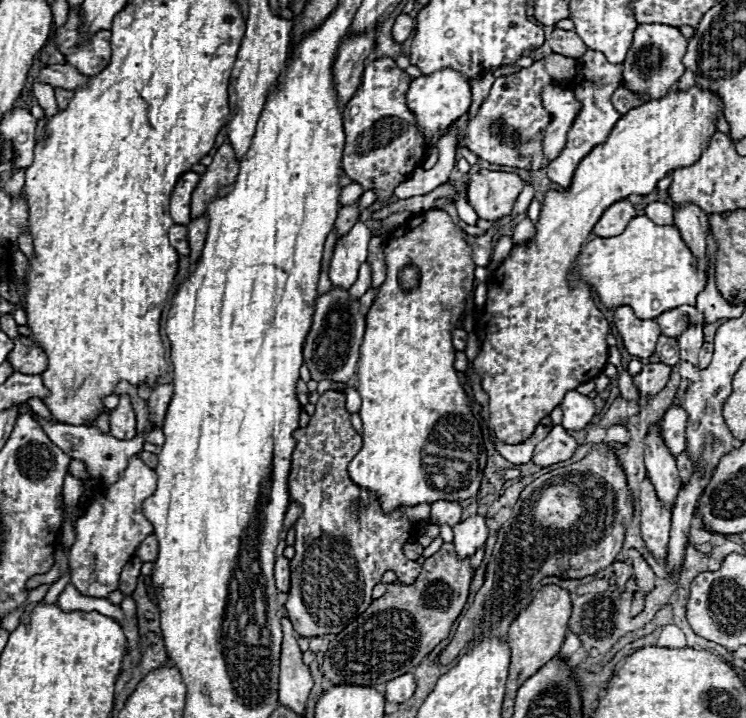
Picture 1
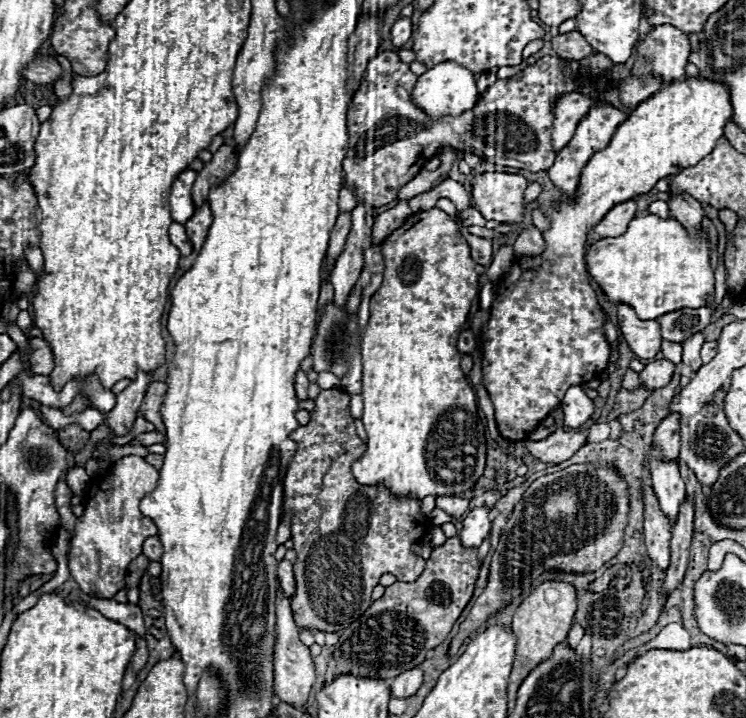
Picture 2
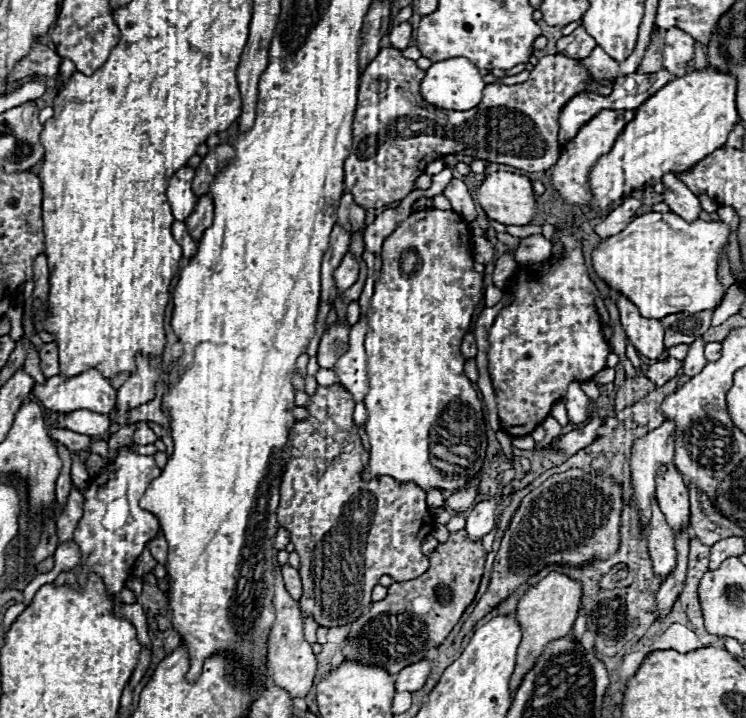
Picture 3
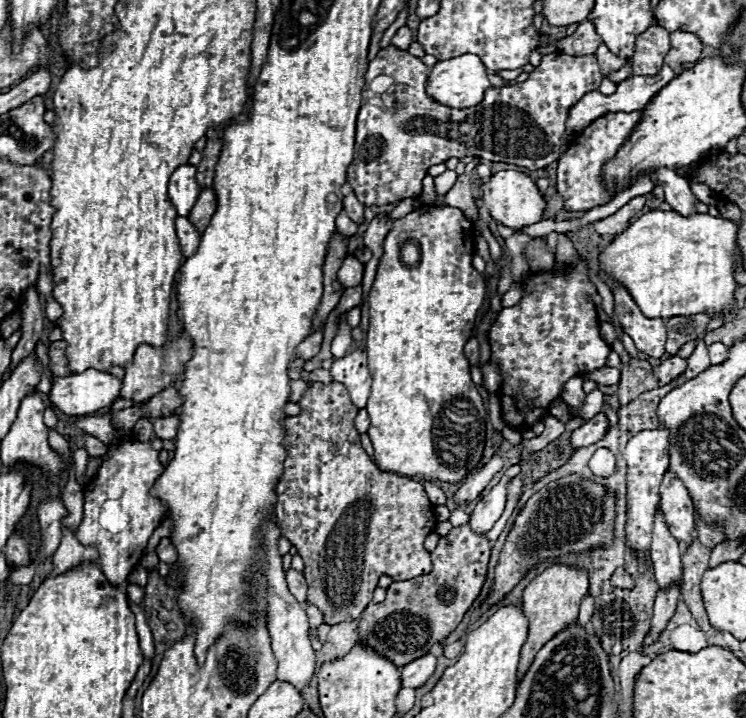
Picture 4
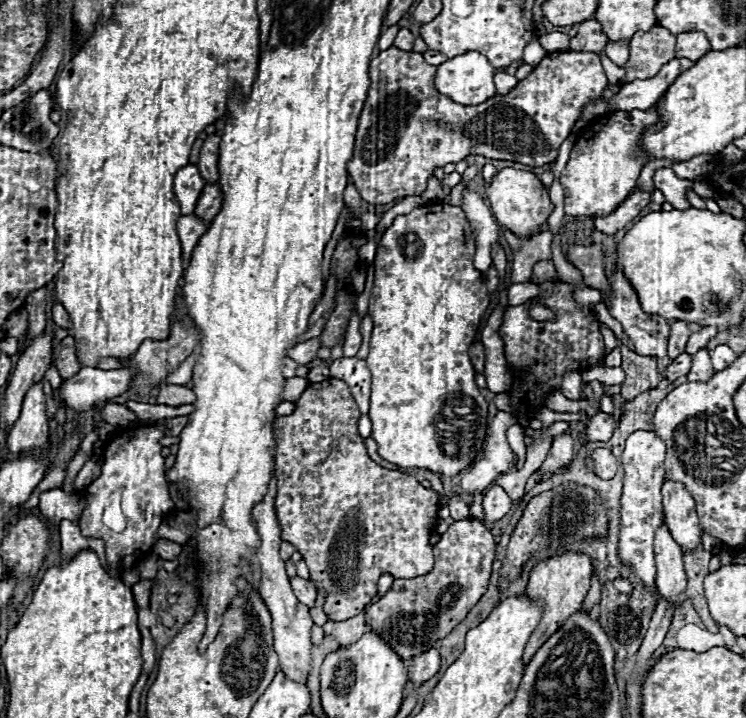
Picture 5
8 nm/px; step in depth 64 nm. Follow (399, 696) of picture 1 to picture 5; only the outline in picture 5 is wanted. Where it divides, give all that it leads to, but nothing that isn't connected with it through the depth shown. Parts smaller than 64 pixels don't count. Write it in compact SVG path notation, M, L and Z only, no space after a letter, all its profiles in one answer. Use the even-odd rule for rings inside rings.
M430 648L414 658L414 662L408 666L408 680L414 684L422 684L430 680L440 668L440 654L436 648Z

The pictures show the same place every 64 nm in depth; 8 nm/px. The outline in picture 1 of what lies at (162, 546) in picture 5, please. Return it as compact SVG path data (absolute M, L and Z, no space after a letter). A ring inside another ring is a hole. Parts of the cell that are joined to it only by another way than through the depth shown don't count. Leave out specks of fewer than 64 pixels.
M150 534L146 536L146 540L136 548L136 558L140 558L142 562L154 562L156 556L158 556L158 542L156 542L156 536Z

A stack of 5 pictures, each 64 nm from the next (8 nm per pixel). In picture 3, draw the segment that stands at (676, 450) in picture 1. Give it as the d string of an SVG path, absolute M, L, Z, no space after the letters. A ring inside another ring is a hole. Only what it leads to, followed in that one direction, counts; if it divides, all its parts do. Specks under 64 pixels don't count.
M664 420L656 430L640 438L630 454L632 482L636 506L640 510L640 522L646 528L650 520L650 498L656 492L656 472L660 464L674 460L674 422Z

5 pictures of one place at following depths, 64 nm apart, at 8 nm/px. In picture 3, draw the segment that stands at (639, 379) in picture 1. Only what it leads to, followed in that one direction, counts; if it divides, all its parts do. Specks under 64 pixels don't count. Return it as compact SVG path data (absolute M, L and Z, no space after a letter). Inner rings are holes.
M666 358L666 360L660 360L652 366L648 366L648 370L644 372L644 376L648 380L654 380L654 384L666 384L666 380L672 380L678 370L682 368L682 362L680 360L674 360L674 358Z

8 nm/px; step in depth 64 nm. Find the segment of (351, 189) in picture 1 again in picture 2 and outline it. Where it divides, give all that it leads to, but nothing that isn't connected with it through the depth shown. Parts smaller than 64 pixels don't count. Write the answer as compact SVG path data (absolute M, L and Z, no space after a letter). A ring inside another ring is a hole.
M342 188L340 190L340 210L342 212L350 212L354 206L356 206L356 194L354 194L354 190L350 190L350 188Z

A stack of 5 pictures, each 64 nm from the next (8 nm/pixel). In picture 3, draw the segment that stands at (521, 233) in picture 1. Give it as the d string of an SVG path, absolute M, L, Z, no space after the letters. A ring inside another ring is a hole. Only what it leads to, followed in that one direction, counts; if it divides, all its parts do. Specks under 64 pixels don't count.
M532 234L520 240L518 248L514 250L514 258L518 264L534 264L544 262L552 254L552 244L542 234Z

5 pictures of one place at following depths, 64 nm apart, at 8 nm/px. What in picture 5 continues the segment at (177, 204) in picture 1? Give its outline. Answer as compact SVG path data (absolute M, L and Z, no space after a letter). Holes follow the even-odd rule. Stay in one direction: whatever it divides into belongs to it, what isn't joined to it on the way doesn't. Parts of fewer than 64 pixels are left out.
M188 164L186 168L180 168L174 176L174 196L178 196L178 204L180 204L180 212L192 214L196 208L196 202L202 194L202 188L206 186L206 182L200 178L198 168L194 164Z

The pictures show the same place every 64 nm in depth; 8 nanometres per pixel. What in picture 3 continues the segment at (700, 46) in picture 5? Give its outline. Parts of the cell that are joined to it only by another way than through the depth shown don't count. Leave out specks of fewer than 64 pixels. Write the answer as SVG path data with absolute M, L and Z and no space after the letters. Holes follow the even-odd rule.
M678 28L662 32L662 68L674 76L684 76L688 62L694 58L694 38Z

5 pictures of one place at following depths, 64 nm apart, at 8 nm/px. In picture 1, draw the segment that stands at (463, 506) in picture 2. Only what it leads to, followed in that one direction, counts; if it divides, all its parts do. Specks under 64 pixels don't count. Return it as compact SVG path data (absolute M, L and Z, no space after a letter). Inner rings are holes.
M434 502L432 504L432 512L430 512L430 524L442 526L448 524L450 528L454 528L454 524L460 522L462 516L462 506L456 502Z

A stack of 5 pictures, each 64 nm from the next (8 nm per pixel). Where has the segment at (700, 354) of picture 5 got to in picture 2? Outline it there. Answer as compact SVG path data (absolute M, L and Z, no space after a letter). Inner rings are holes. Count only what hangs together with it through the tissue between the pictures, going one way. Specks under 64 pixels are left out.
M700 332L688 336L684 342L682 342L682 362L686 366L690 366L694 372L702 366L702 360L700 360L700 348L704 344L704 336Z

